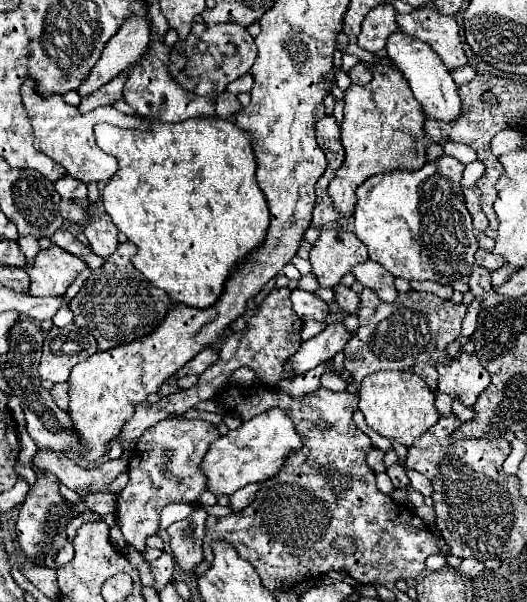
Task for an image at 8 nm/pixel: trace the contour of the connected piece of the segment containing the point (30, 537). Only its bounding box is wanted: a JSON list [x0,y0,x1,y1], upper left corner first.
[16,472,74,562]

